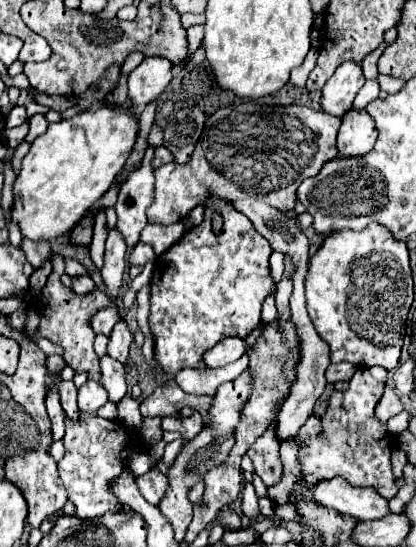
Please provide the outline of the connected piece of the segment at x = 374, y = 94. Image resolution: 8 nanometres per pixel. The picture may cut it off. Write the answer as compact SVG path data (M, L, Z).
M371 79L371 81L367 81L365 85L363 85L363 89L357 93L357 97L355 97L355 101L353 101L353 107L367 107L371 101L375 101L377 97L379 97L379 93L381 93L381 89L379 89L379 83L375 81L375 79Z

